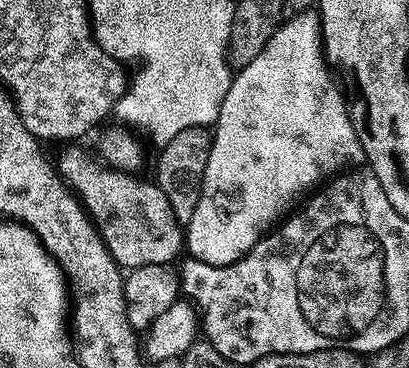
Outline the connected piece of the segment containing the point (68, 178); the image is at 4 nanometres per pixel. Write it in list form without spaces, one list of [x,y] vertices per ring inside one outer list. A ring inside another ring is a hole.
[[[80,145],[65,146],[68,148],[61,153],[60,160],[55,160],[54,166],[68,184],[69,191],[80,200],[80,206],[88,212],[112,260],[121,269],[171,264],[171,259],[175,260],[181,254],[179,251],[185,246],[186,235],[166,201],[166,193],[162,193],[156,182],[148,180],[147,183],[139,179],[139,174],[118,171],[95,154],[87,155],[76,146]]]

